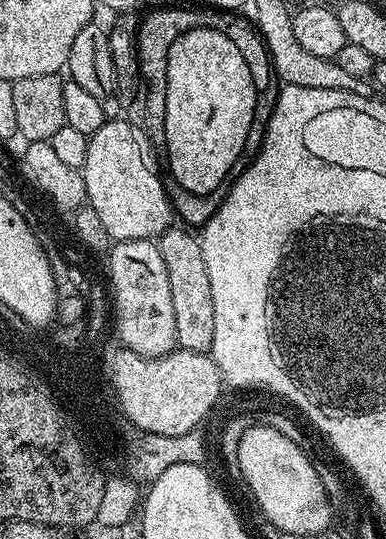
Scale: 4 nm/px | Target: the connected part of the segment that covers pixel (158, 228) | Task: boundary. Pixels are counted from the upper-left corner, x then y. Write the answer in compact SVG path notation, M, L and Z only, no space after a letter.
M108 120L98 131L89 135L88 160L82 165L82 179L86 189L86 202L94 209L101 229L109 234L111 239L119 242L140 241L142 239L157 239L165 230L172 226L172 207L162 187L159 171L146 163L142 155L142 146L138 143L138 134L126 122Z

